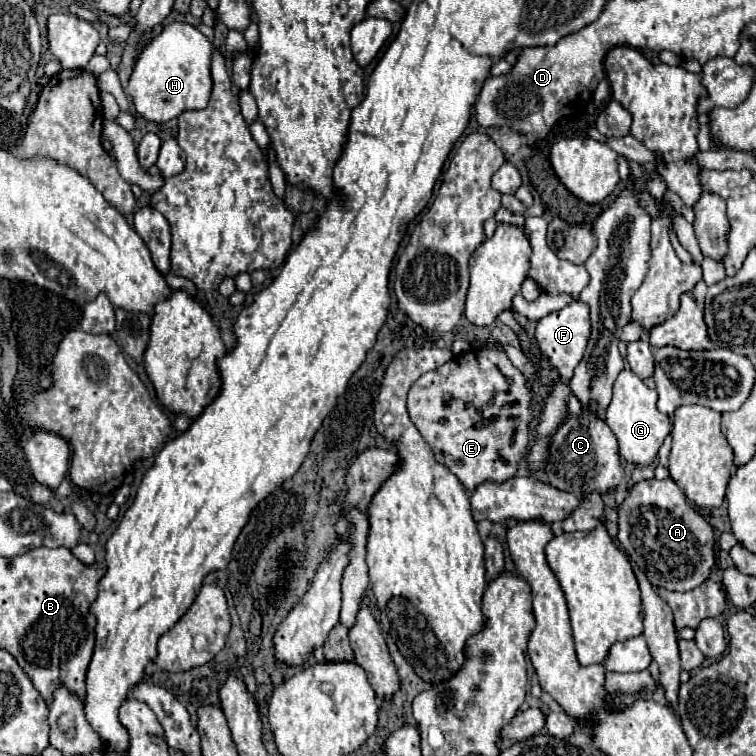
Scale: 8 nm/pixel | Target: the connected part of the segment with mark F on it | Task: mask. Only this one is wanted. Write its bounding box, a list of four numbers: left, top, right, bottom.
[536,299,592,379]

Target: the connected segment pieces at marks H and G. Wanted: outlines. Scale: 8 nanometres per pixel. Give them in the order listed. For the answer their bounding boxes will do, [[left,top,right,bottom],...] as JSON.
[[128,23,212,123],[604,369,672,467]]

